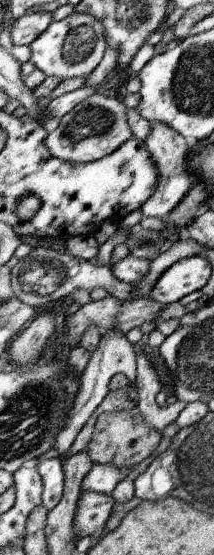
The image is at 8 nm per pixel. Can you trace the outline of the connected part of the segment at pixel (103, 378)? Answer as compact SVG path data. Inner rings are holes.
M108 330L100 338L97 348L90 355L87 366L79 377L79 388L73 399L69 415L66 416L65 428L62 428L61 431L57 433L56 441L53 445L56 451L64 453L72 447L72 443L74 443L74 439L76 439L80 430L86 425L86 421L92 417L92 413L98 409L98 405L100 405L108 393L108 383L116 374L124 374L128 378L128 381L134 385L137 378L137 361L133 344L128 341L126 336L118 330Z

